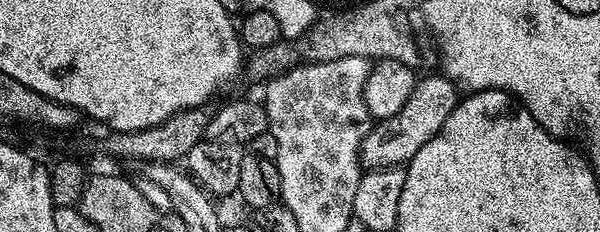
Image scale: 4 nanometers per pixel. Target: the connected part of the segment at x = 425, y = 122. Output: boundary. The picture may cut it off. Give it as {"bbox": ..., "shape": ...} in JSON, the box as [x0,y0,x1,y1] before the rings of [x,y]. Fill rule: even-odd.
{"bbox":[359,74,461,170],"shape":[[[442,74],[427,76],[424,80],[422,77],[416,83],[409,102],[405,102],[402,110],[393,114],[393,118],[378,121],[368,131],[359,147],[359,159],[362,167],[370,170],[373,168],[398,168],[408,164],[413,158],[413,154],[417,154],[417,150],[421,150],[421,146],[425,146],[425,142],[429,142],[429,138],[433,138],[433,134],[437,134],[437,130],[441,130],[441,126],[445,126],[445,118],[449,118],[449,114],[453,114],[460,99],[461,92],[454,80],[448,80]]]}

